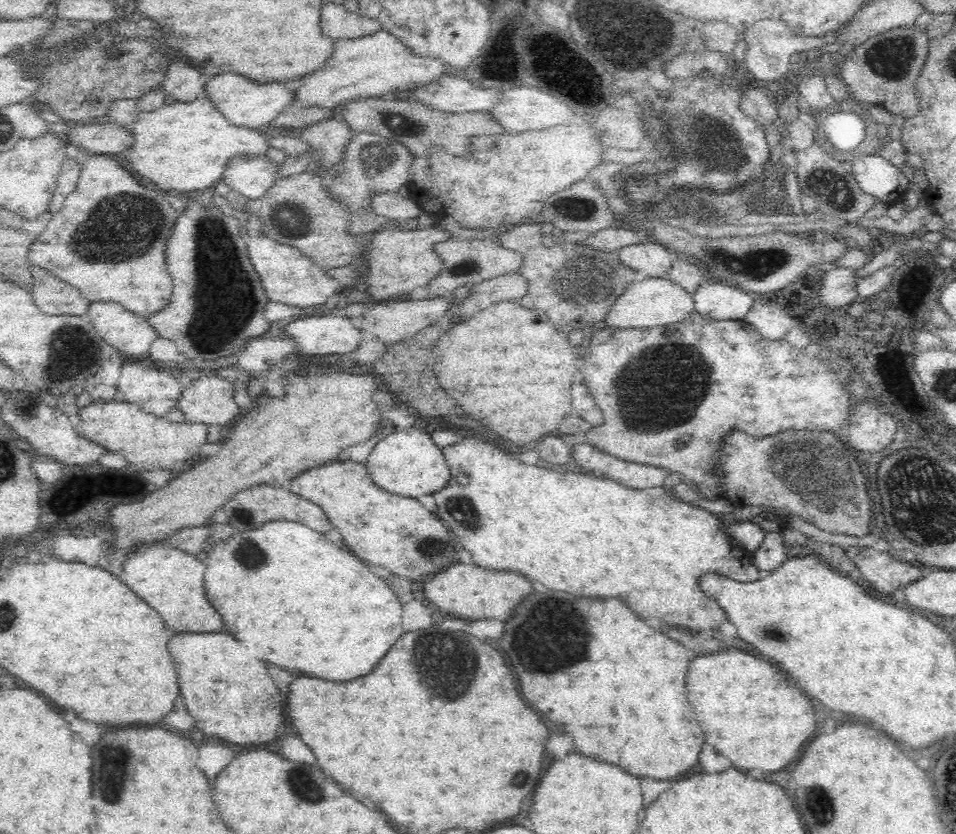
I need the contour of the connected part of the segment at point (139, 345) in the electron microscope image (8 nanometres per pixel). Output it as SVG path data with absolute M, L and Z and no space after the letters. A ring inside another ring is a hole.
M92 302L87 316L96 333L120 354L145 358L152 342L159 338L147 319L130 314L116 302Z

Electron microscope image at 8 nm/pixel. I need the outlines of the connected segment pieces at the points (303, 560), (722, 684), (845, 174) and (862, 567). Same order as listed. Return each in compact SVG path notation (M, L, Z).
M278 519L276 522L268 522L268 524L264 524L262 528L256 528L256 530L236 532L230 540L220 542L220 546L216 546L212 552L208 552L208 558L204 562L206 562L204 578L206 597L218 613L222 615L226 632L234 634L236 640L240 640L242 646L246 646L246 650L250 652L250 658L254 658L254 662L262 662L262 666L263 660L270 660L272 664L278 664L282 668L288 668L288 670L294 670L294 672L304 672L304 674L316 676L316 678L330 678L334 682L340 682L340 680L346 680L346 678L358 678L358 676L368 674L386 656L386 652L392 648L398 638L405 633L404 627L402 627L403 605L400 606L396 594L388 588L388 584L382 578L378 578L376 574L372 574L362 560L358 560L356 556L352 556L346 550L340 550L338 546L334 546L326 538L326 534L318 534L316 530L312 530L305 524Z
M736 647L729 648L724 652L718 648L714 654L704 654L690 662L686 680L688 700L696 710L708 742L718 754L726 756L740 770L760 768L764 772L776 772L790 764L814 734L814 710L800 688L790 686L776 666Z
M815 143L807 149L797 149L794 152L798 159L794 168L797 182L802 189L802 194L812 196L818 202L819 213L823 213L828 218L844 219L850 224L864 218L866 212L877 204L876 196L866 194L859 188L850 162L832 160L822 147Z
M846 546L840 554L850 558L865 579L882 594L892 594L922 576L920 568L901 562L887 551L866 546Z

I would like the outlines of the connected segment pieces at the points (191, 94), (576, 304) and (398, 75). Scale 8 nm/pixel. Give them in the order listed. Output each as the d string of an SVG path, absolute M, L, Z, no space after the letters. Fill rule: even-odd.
M174 60L165 67L168 68L168 72L158 88L162 89L166 96L173 96L180 102L192 102L205 95L206 76L186 60Z
M522 224L512 225L501 230L496 238L504 248L515 250L523 257L523 266L520 267L520 274L528 281L529 289L522 306L536 308L545 311L550 316L550 322L570 332L574 328L585 328L588 324L603 322L608 310L612 308L616 299L626 290L626 287L633 281L634 270L622 264L617 251L610 253L598 252L584 242L568 243L558 241L551 233L543 234L544 224Z
M384 30L357 39L334 39L330 58L324 66L303 76L302 84L295 91L293 104L334 109L355 99L388 97L398 89L411 90L418 84L436 82L449 73L444 61L418 57Z

